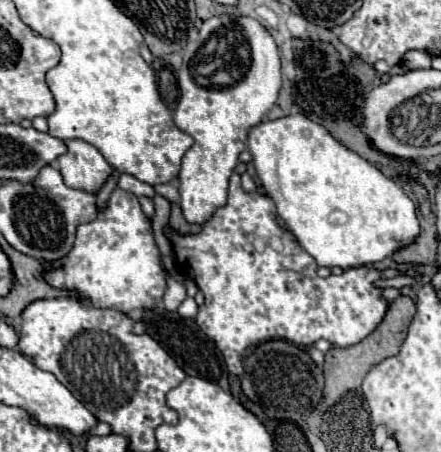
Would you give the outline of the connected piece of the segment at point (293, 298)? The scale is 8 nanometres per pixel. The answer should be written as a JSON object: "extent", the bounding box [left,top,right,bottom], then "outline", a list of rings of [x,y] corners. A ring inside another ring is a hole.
{"extent":[165,174,395,374],"outline":[[[239,174],[231,176],[227,206],[219,208],[215,216],[203,226],[197,236],[179,236],[175,230],[167,228],[165,236],[171,240],[177,268],[183,276],[197,282],[205,294],[205,304],[199,308],[197,326],[217,344],[223,352],[227,368],[231,374],[243,372],[243,354],[247,348],[265,340],[291,340],[293,344],[311,346],[319,338],[329,340],[335,348],[345,348],[361,342],[369,336],[387,312],[387,302],[383,304],[381,290],[373,286],[377,278],[393,278],[395,270],[373,270],[367,266],[349,268],[339,276],[319,278],[317,262],[309,256],[295,240],[295,236],[277,224],[275,204],[269,196],[257,192],[243,192]]]}

